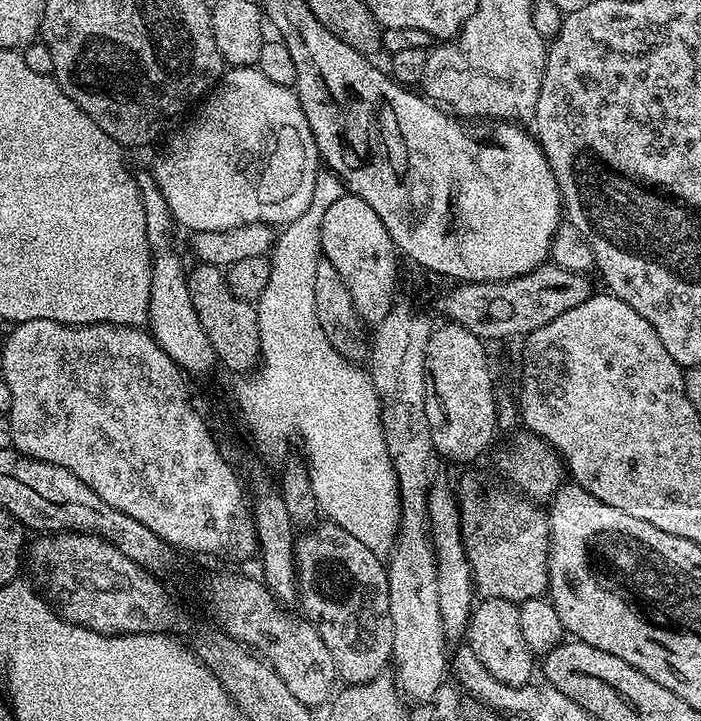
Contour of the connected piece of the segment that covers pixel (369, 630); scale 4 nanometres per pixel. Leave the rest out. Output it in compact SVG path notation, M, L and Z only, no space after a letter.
M320 522L311 530L305 531L303 534L297 535L296 539L296 591L298 593L299 611L304 619L311 622L318 630L318 634L322 638L322 642L326 642L326 650L330 650L330 654L334 657L334 666L336 667L336 675L345 685L349 684L365 684L374 678L378 678L385 673L392 659L392 623L390 622L390 602L388 601L388 570L385 561L374 550L370 550L370 546L366 546L366 542L358 542L358 538L354 538L354 534L347 532L342 526L331 522Z

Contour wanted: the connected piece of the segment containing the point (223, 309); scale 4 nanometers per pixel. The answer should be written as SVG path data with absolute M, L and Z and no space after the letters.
M197 263L188 273L188 285L190 302L194 302L194 310L198 310L198 322L202 322L206 338L210 338L217 361L234 372L240 372L236 374L251 373L260 363L260 331L255 307L230 291L227 275L214 265Z

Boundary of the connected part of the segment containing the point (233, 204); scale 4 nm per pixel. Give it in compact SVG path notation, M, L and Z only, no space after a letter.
M255 66L229 67L199 108L200 113L173 138L168 153L154 167L158 190L162 190L177 225L193 233L228 231L248 223L283 226L301 216L310 206L314 178L322 171L322 161L295 91L270 82Z

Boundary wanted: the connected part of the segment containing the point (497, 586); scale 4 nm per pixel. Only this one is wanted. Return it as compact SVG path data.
M468 472L455 489L460 505L460 533L468 550L475 591L485 600L502 598L515 604L523 600L539 600L548 591L548 546L552 539L548 513L537 501L507 483L483 484L476 472Z

